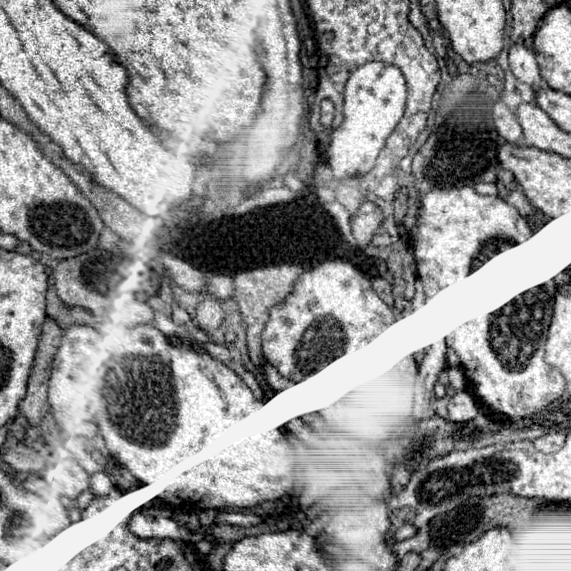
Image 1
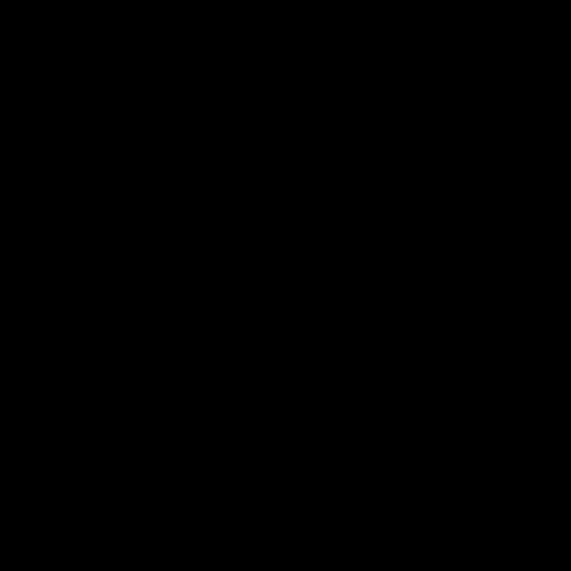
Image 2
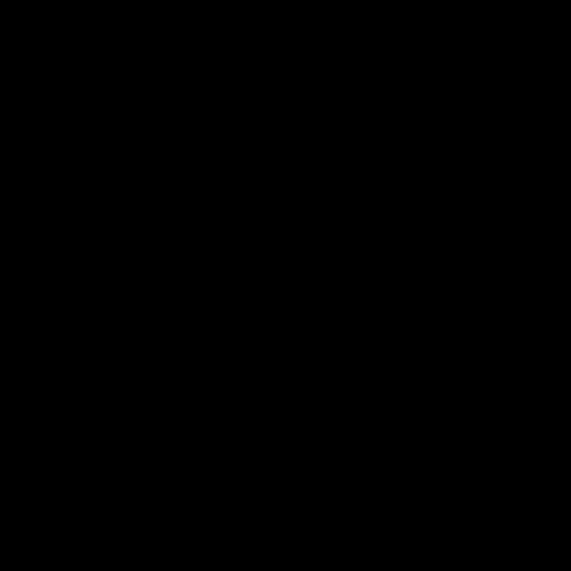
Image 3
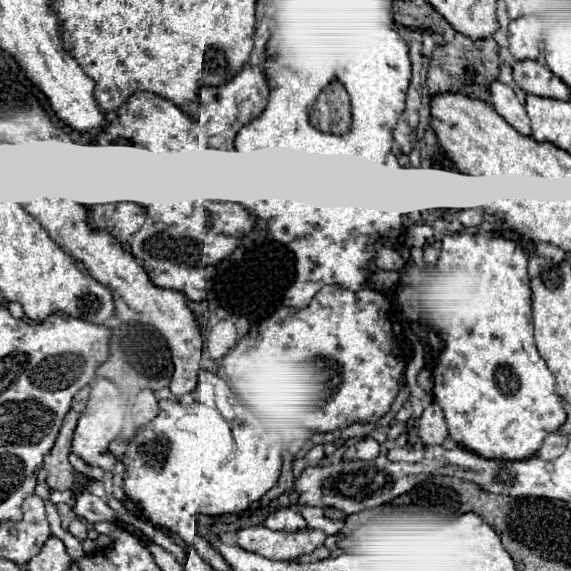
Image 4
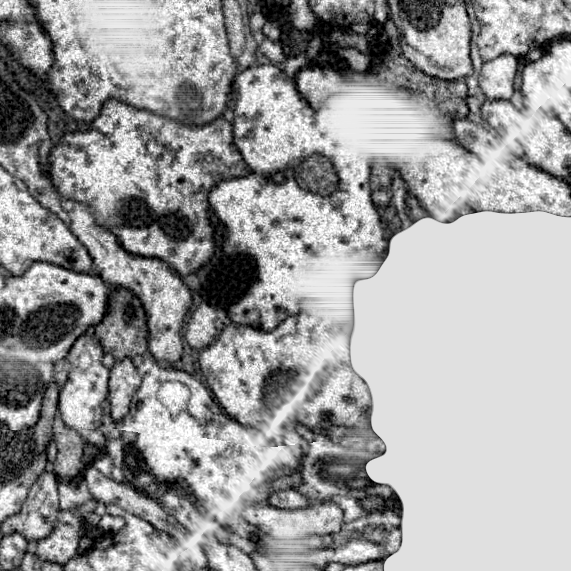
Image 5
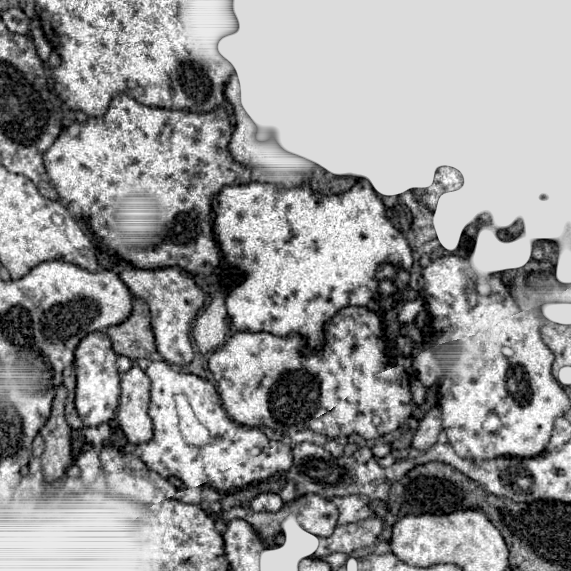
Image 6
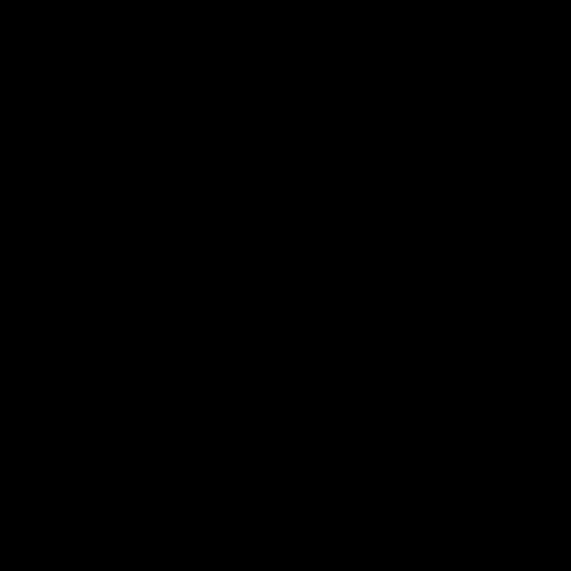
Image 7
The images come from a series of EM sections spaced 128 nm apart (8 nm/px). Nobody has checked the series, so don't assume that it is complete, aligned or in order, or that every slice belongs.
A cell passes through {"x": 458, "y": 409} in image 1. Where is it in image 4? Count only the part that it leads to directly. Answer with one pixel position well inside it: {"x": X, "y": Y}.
{"x": 433, "y": 427}

